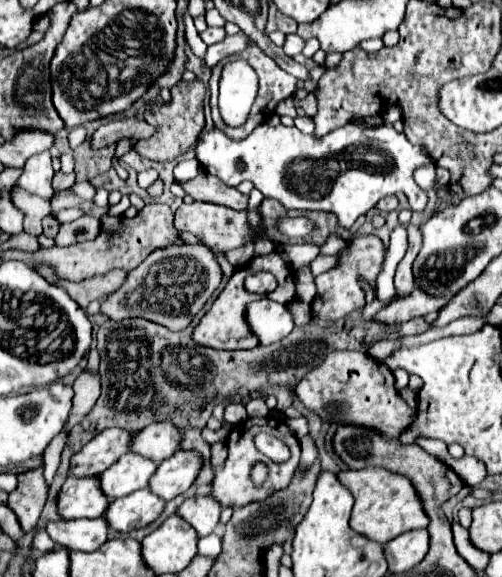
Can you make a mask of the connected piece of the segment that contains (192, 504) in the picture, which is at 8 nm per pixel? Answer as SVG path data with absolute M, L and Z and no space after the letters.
M212 496L186 498L182 506L176 510L176 514L182 516L198 532L198 536L208 536L216 528L220 512L222 508Z

